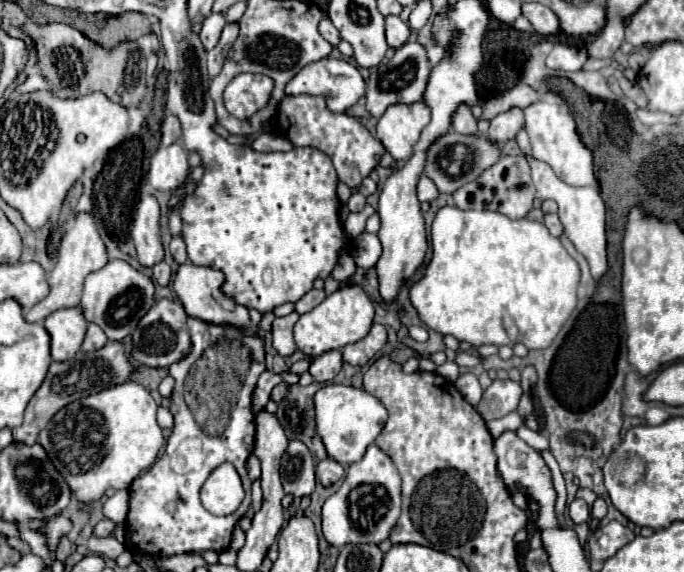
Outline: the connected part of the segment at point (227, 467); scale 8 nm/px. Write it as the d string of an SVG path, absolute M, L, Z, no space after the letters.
M228 462L217 466L201 488L201 502L215 516L233 514L244 497L241 478Z

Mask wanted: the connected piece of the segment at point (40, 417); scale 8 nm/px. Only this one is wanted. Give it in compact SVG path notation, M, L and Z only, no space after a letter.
M107 342L101 350L95 352L77 352L75 358L69 362L51 362L45 382L35 392L25 410L25 422L13 430L13 440L33 446L37 442L37 434L43 430L43 426L47 426L47 422L53 418L57 410L61 410L69 402L75 402L89 394L97 394L105 388L113 388L115 384L127 382L135 370L137 368L127 358L125 346L121 342Z

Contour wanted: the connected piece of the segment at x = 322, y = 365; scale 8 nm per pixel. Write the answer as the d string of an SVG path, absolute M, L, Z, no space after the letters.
M329 350L313 360L309 372L317 382L329 382L335 374L341 372L341 366L343 366L341 350Z

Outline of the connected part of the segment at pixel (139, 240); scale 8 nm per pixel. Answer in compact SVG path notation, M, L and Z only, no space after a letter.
M143 192L139 198L131 232L137 248L137 260L143 268L153 268L165 258L159 226L159 204L149 192Z

